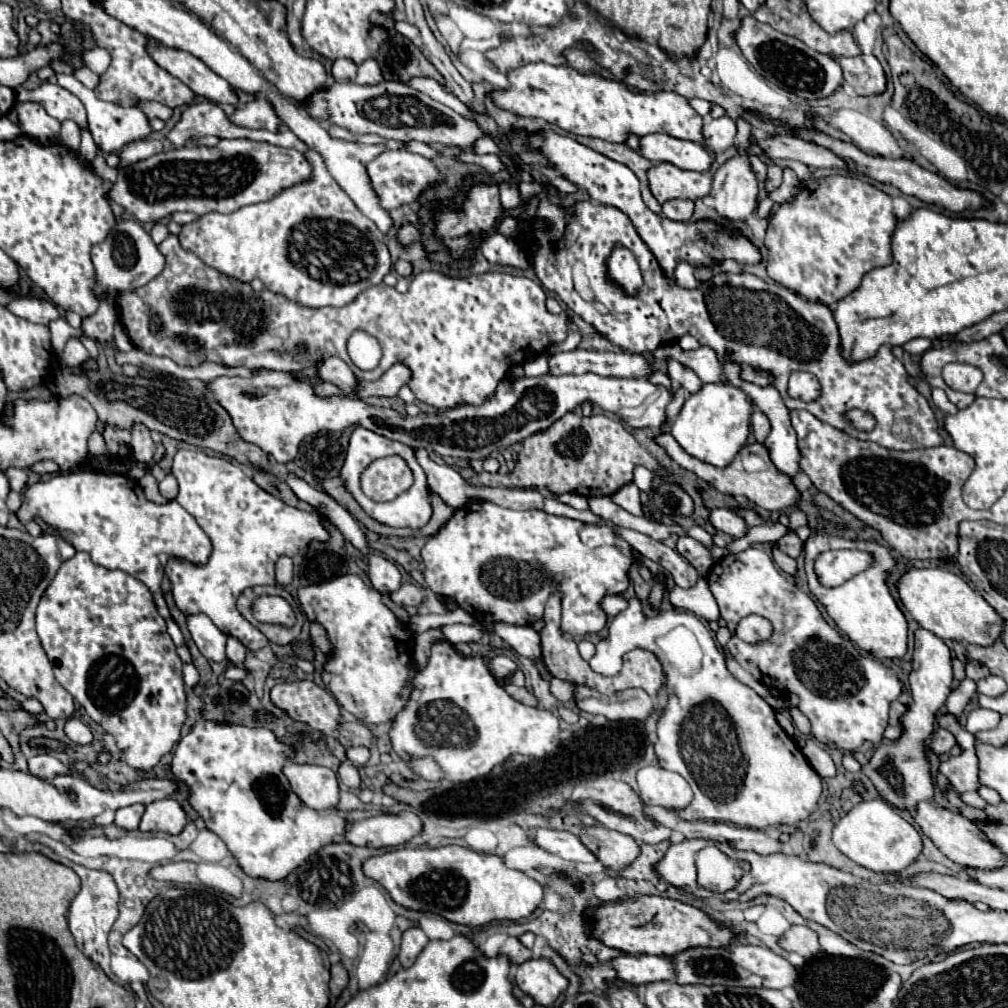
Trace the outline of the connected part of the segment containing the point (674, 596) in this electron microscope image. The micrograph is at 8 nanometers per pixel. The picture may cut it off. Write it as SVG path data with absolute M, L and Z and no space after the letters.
M699 578L699 582L687 590L675 586L669 596L671 596L671 604L675 608L693 612L707 622L719 620L719 608L717 608L717 602L715 602L705 578Z

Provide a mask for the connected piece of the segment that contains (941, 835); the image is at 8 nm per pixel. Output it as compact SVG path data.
M919 802L913 814L913 820L917 822L917 826L921 828L921 832L931 838L931 842L953 862L961 864L961 866L973 866L973 868L999 868L1005 864L1005 854L993 846L991 842L987 842L985 834L977 828L975 822L967 820L965 816L961 816L955 808L941 808L935 802Z

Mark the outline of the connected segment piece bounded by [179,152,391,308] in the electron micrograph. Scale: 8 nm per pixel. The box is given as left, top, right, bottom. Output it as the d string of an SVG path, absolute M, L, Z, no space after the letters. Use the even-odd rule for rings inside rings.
M303 152L311 162L311 178L307 182L281 190L267 202L243 206L231 214L209 212L189 222L179 232L179 242L185 250L197 254L207 266L217 268L221 274L251 282L259 278L267 290L283 294L287 300L307 308L345 306L357 298L359 292L381 284L391 270L391 256L385 244L385 236L379 228L363 216L357 206L339 190L337 182L327 172L323 158L317 152Z

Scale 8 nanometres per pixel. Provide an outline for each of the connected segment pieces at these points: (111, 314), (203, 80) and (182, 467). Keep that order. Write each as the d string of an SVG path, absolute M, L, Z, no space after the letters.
M107 294L99 300L99 308L93 316L83 320L83 330L87 336L97 340L113 340L113 328L117 322L117 312L113 302L107 298Z
M149 40L147 50L161 68L177 76L181 82L185 82L197 96L203 96L219 104L237 106L237 94L231 88L231 84L219 78L211 68L199 62L199 58L195 58L193 54L187 54L177 48L167 48L157 40Z
M179 450L173 458L171 474L175 474L179 484L175 500L197 520L213 542L207 564L169 558L165 574L171 580L177 608L183 614L207 614L223 634L239 638L249 650L267 646L269 640L235 608L237 596L249 586L275 584L275 562L281 556L293 558L311 542L327 542L329 532L323 526L323 516L319 512L303 512L287 506L259 488L241 468L203 452Z

